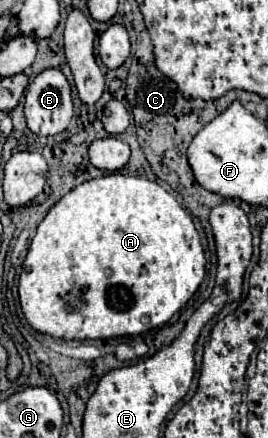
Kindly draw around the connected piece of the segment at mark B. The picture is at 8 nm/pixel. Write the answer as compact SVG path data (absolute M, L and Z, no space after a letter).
M44 69L42 73L34 77L24 97L24 115L26 115L26 123L30 131L34 131L36 135L44 135L44 137L58 135L68 127L74 115L74 103L72 103L70 83L60 69Z

